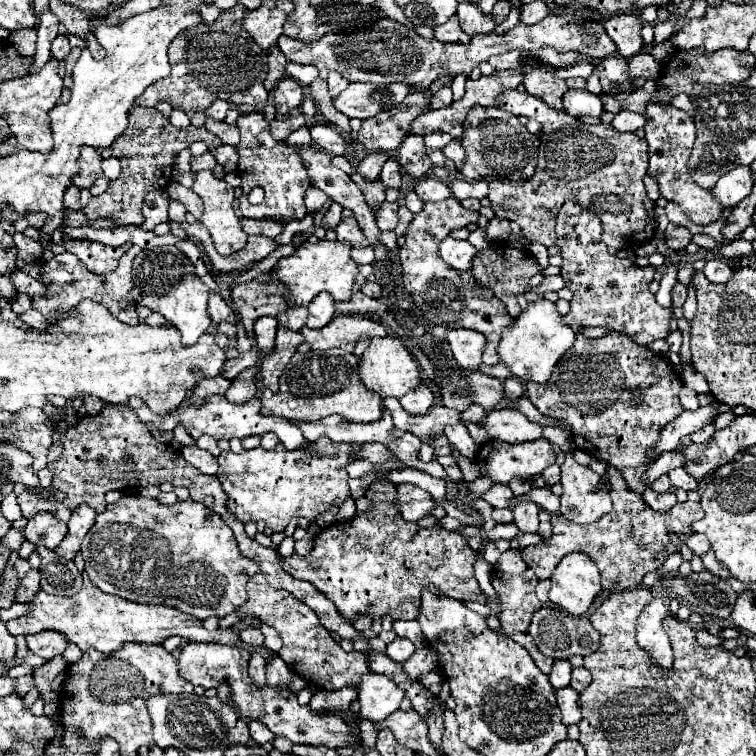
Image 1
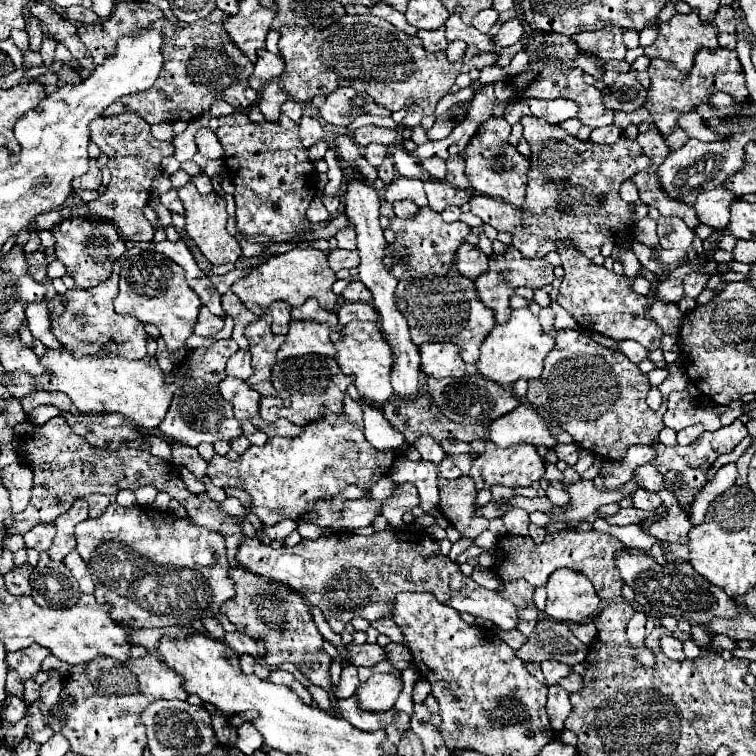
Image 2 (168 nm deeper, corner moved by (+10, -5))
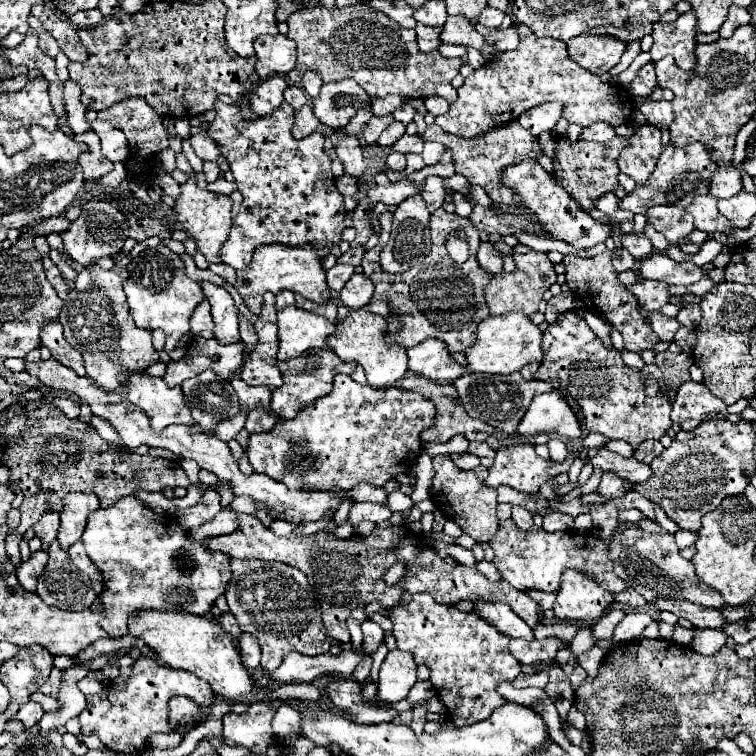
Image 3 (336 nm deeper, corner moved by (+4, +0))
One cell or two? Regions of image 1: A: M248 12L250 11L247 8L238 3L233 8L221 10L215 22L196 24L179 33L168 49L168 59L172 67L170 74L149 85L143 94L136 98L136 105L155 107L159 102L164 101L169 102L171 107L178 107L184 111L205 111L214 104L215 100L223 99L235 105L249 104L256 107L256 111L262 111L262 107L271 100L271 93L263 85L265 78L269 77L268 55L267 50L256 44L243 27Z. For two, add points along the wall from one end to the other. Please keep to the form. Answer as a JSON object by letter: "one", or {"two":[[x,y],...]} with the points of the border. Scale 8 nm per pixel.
{"A":"one"}

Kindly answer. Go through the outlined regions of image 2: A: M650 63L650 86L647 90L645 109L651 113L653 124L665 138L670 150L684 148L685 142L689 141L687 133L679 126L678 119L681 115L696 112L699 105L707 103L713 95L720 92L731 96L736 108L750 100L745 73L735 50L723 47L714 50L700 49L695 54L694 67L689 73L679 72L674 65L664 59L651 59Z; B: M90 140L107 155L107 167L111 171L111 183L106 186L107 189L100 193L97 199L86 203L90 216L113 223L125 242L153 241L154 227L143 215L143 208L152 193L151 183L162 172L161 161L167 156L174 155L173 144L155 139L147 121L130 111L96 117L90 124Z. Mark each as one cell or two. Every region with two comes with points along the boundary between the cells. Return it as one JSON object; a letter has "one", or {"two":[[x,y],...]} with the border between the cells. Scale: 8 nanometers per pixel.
{"A":"one","B":"one"}

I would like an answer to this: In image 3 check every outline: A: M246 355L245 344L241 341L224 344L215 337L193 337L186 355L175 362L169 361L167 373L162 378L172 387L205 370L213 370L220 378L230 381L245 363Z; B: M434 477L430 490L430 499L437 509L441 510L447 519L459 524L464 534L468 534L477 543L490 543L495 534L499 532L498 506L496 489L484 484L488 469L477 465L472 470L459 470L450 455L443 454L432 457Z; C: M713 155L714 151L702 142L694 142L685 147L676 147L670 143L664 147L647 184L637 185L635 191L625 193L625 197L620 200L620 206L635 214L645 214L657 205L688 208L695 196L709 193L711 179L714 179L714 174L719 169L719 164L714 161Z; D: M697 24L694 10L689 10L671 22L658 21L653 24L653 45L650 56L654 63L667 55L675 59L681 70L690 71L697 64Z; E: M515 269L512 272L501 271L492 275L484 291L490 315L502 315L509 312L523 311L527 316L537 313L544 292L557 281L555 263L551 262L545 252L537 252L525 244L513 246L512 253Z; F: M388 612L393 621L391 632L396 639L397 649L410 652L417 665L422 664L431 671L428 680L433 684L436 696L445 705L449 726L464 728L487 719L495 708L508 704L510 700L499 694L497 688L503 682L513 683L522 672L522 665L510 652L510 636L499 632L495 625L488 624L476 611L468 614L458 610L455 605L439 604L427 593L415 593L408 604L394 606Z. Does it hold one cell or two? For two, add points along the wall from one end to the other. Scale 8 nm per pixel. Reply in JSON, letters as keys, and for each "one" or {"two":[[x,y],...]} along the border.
{"A":"one","B":"one","C":"one","D":"one","E":"one","F":"one"}

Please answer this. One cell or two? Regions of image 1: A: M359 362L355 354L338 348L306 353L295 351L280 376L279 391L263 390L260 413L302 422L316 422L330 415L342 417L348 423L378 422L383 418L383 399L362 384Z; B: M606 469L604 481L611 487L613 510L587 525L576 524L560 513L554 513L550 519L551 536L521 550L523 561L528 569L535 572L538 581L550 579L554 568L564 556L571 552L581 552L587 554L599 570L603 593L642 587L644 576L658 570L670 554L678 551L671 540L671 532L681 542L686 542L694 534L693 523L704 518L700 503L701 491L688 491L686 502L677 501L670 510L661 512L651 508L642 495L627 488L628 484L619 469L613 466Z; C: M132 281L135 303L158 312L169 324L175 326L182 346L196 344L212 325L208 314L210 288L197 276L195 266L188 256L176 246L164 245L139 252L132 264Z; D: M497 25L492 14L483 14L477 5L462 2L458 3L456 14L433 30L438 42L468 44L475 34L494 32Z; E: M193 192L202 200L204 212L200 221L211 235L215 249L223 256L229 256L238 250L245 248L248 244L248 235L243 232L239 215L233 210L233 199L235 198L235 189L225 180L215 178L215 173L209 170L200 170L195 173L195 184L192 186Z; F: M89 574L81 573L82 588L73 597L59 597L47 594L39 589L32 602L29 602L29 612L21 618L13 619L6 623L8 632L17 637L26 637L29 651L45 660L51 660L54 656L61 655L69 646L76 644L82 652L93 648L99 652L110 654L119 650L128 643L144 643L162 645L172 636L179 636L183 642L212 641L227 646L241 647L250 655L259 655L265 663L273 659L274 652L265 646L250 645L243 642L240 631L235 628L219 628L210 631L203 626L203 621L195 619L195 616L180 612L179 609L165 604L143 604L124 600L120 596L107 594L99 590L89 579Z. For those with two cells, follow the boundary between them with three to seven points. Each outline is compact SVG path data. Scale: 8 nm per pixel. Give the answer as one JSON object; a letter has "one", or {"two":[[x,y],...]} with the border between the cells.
{"A":"one","B":"one","C":"one","D":{"two":[[456,14],[460,27],[471,37]]},"E":"one","F":{"two":[[25,636],[41,630],[53,630],[58,631],[68,643]]}}

